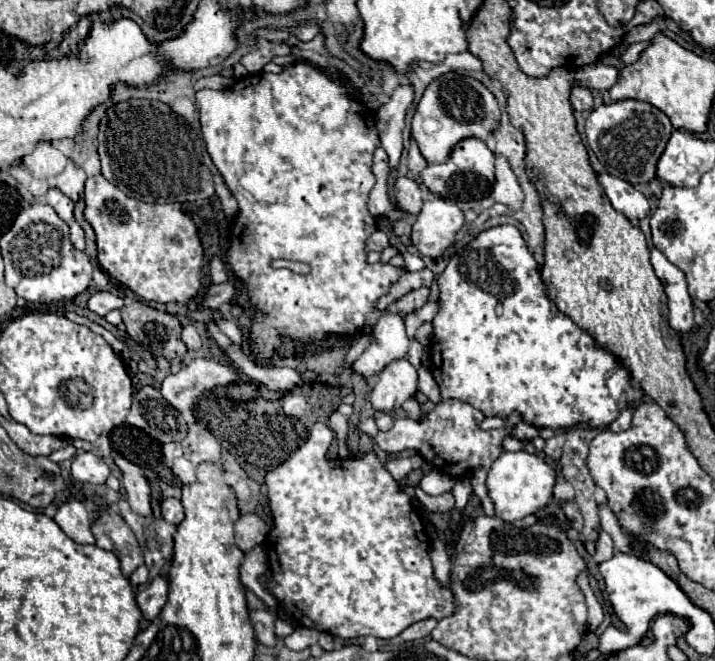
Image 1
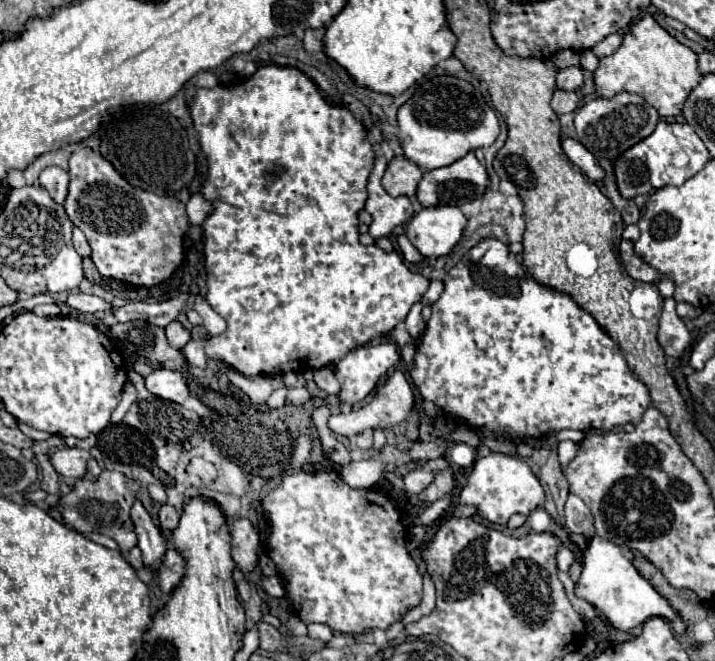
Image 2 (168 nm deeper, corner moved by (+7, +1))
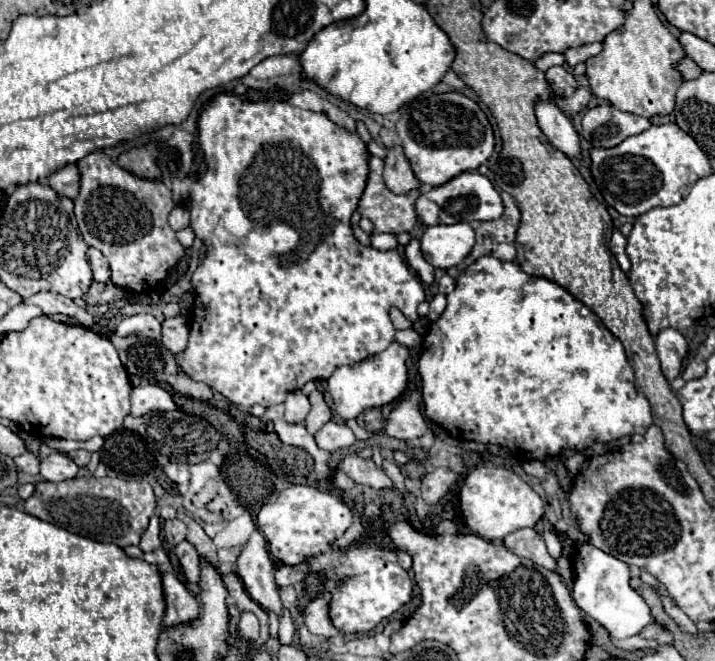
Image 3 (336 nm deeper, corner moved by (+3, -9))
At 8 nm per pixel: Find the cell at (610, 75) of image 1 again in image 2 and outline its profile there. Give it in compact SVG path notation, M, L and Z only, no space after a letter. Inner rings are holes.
M569 66L557 70L557 88L561 90L577 90L583 84L583 74L579 66Z

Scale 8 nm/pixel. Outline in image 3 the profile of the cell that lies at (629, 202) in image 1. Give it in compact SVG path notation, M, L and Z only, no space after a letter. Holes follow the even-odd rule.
M539 102L535 106L535 114L539 128L555 148L565 156L569 156L571 160L581 160L579 134L575 132L569 118L551 102Z

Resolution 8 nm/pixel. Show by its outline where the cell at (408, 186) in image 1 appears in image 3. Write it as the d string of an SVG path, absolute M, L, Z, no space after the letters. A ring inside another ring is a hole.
M389 148L387 158L385 158L385 170L383 170L383 180L385 186L393 194L407 194L411 190L421 188L421 182L413 174L409 160L403 154L403 148Z

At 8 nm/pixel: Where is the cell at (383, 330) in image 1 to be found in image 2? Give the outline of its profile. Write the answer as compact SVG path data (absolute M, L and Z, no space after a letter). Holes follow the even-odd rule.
M381 342L379 346L375 348L359 348L351 354L347 354L341 362L335 364L333 372L335 372L335 378L339 380L341 384L341 390L339 390L339 400L345 402L345 404L357 404L361 402L379 382L379 378L391 368L391 366L397 366L399 364L399 352L397 352L397 346L391 344L391 342Z

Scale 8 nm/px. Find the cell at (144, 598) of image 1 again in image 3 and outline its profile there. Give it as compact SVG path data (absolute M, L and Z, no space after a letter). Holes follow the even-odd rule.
M183 540L181 544L177 544L175 548L177 558L181 562L181 568L185 572L185 578L189 584L197 584L199 582L199 554L193 548L193 544L189 544L187 540Z

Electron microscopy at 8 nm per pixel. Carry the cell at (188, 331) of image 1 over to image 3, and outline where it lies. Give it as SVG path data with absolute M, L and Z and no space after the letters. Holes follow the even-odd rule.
M183 316L165 318L163 320L163 336L161 336L161 342L173 354L183 352L187 348L187 342L189 342L189 326L187 326L187 320Z

